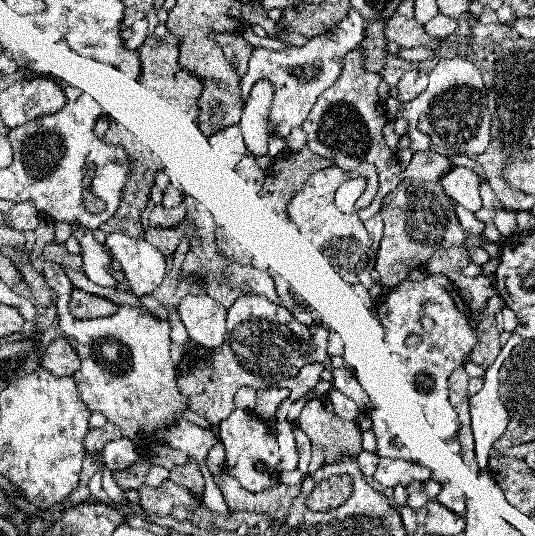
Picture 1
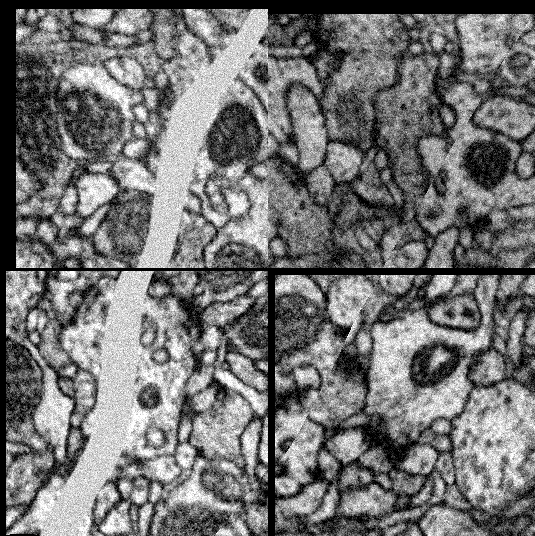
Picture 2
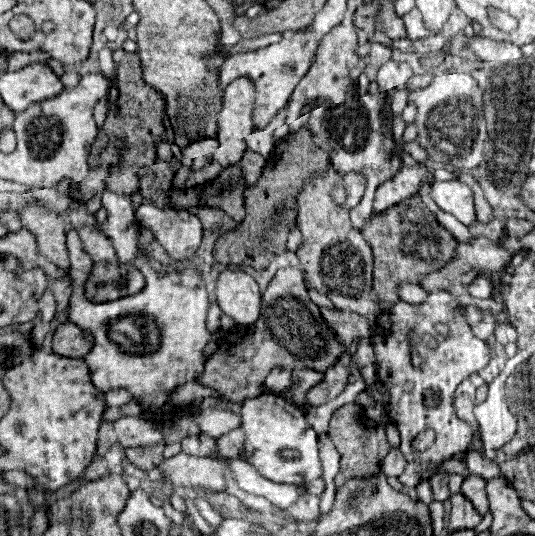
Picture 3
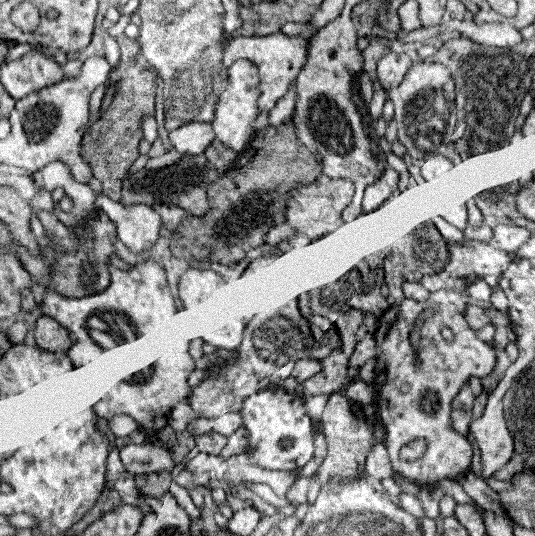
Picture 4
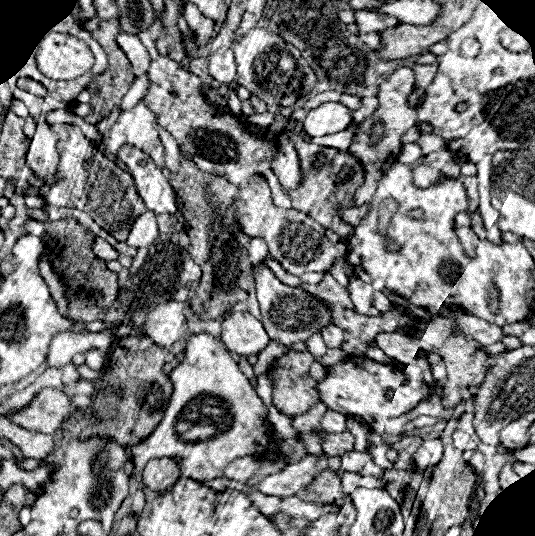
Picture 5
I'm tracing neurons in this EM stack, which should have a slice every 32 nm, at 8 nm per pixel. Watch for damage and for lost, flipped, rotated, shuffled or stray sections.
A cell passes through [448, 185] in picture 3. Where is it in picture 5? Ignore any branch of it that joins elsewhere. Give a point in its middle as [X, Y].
[330, 118]

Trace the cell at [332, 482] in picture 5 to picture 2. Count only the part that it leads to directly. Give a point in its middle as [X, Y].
[404, 485]

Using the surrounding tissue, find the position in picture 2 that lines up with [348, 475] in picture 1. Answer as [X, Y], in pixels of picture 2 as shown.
[203, 468]

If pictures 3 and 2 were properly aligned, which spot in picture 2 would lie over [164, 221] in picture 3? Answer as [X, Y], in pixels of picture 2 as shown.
[402, 258]

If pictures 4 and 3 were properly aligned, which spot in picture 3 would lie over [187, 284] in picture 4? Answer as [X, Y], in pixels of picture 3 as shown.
[223, 284]

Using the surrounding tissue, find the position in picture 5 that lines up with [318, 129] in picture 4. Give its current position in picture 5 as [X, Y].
[204, 153]

